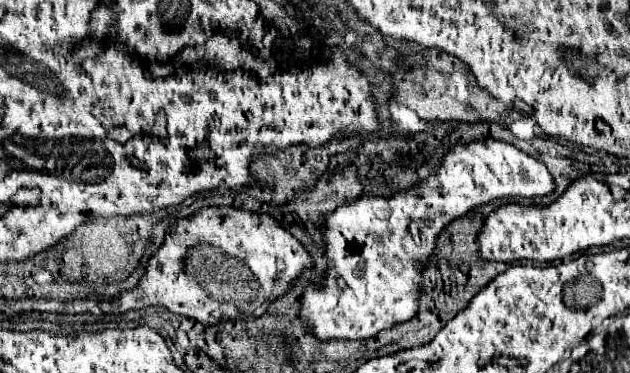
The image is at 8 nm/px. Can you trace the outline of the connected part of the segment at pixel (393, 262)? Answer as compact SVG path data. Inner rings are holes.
M486 138L486 140L476 140L472 142L470 146L454 146L452 152L448 152L444 158L442 158L442 166L438 170L438 174L422 180L418 186L406 190L406 192L398 192L394 194L392 198L374 198L374 196L362 196L360 200L348 204L348 206L342 206L338 210L334 210L330 216L324 216L322 218L322 228L324 228L324 242L326 242L326 256L330 260L330 272L328 276L324 278L324 286L322 288L314 288L312 284L306 288L306 292L302 294L302 322L306 326L306 330L310 330L316 338L320 340L330 340L330 338L342 338L342 340L366 340L366 338L372 338L376 336L378 332L382 330L388 330L388 328L394 328L398 324L404 324L408 320L412 320L416 314L418 314L418 302L420 302L420 296L424 292L424 280L422 280L422 270L428 266L432 254L434 254L434 248L436 248L436 240L438 240L438 234L442 234L442 230L456 218L462 218L464 214L468 214L472 208L476 206L482 206L482 204L490 204L498 198L504 198L504 196L520 196L520 198L536 198L536 196L546 196L546 194L552 194L556 190L556 182L552 178L552 174L548 172L548 168L544 166L544 162L540 162L538 158L532 158L524 152L520 152L518 148L514 148L512 144L506 144L506 142L500 142L500 140L492 140L492 138ZM416 224L418 226L418 234L412 234L410 232L410 226Z

